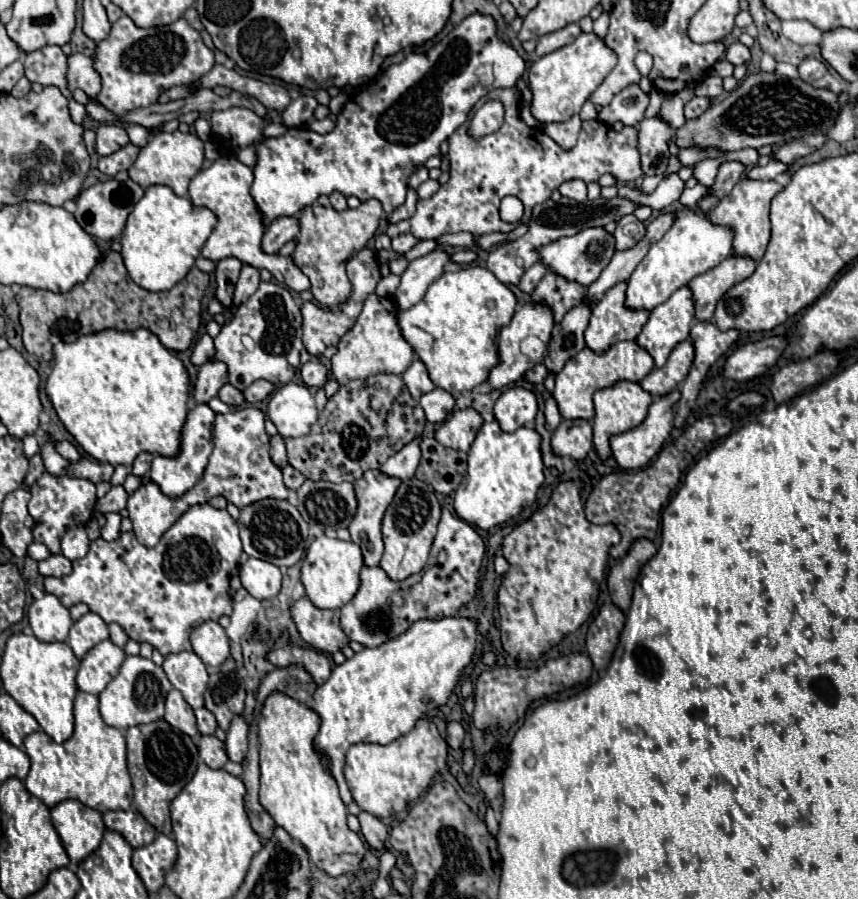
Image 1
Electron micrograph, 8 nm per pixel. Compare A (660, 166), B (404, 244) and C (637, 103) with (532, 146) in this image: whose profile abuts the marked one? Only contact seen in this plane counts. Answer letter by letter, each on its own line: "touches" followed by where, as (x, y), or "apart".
A: touches (639, 151)
B: touches (407, 232)
C: touches (603, 122)

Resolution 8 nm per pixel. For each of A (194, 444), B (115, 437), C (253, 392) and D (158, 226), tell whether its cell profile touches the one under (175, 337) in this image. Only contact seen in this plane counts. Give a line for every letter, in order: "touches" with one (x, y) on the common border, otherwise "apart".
A: apart
B: touches (114, 330)
C: apart
D: touches (146, 288)

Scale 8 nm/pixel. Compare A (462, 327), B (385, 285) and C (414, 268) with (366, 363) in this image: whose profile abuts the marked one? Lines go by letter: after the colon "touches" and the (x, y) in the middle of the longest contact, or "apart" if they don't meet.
A: touches (404, 336)
B: touches (383, 295)
C: touches (395, 302)

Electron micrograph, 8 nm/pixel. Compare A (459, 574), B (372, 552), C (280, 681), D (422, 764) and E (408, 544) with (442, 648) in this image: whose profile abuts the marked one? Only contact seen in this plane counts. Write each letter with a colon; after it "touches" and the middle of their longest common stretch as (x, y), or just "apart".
A: touches (409, 628)
B: apart
C: touches (313, 694)
D: touches (370, 742)
E: apart

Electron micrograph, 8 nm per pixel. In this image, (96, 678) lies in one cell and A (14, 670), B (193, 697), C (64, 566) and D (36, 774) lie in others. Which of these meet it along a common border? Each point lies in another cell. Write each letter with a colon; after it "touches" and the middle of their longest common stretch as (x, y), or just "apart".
A: touches (76, 675)
B: apart
C: apart
D: touches (88, 692)

